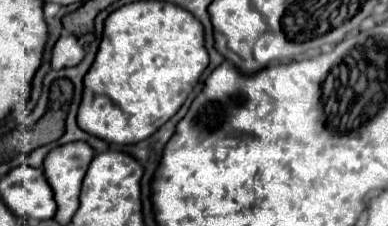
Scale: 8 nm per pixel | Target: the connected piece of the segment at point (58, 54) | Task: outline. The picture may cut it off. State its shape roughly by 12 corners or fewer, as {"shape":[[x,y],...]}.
{"shape":[[64,31],[52,51],[52,69],[74,67],[84,47]]}

